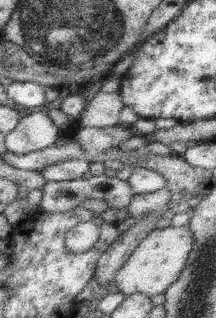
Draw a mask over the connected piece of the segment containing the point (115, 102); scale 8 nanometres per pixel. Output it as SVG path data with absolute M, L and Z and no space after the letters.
M99 91L85 107L81 118L76 122L78 127L111 127L120 125L121 111L125 108L119 91L103 93Z

